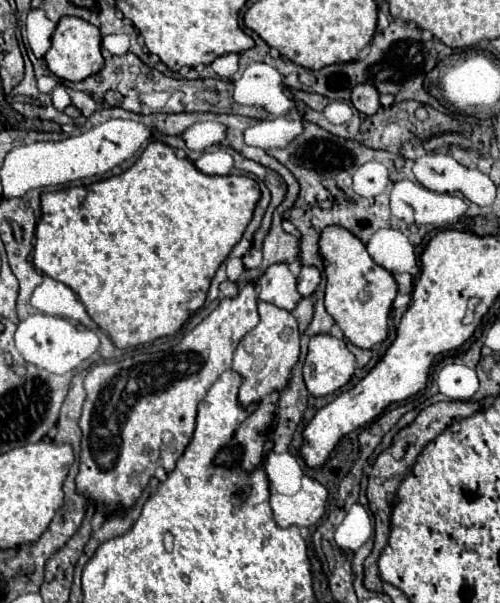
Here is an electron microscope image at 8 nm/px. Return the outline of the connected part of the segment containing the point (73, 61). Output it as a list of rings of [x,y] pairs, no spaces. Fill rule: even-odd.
[[[73,16],[61,18],[55,28],[55,34],[53,34],[53,44],[51,44],[49,52],[45,54],[45,62],[47,62],[47,68],[57,78],[69,80],[69,82],[81,82],[93,74],[101,72],[105,66],[105,60],[101,54],[99,28],[81,18],[73,18]]]

